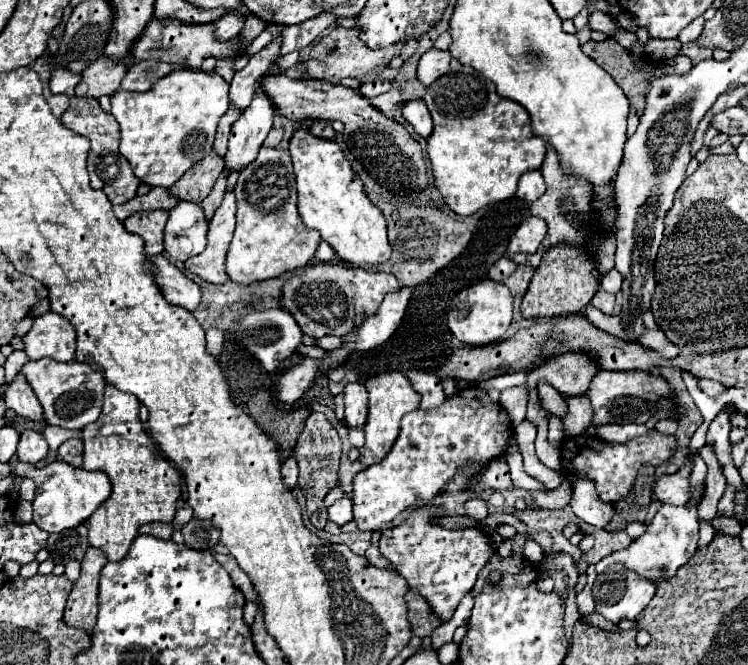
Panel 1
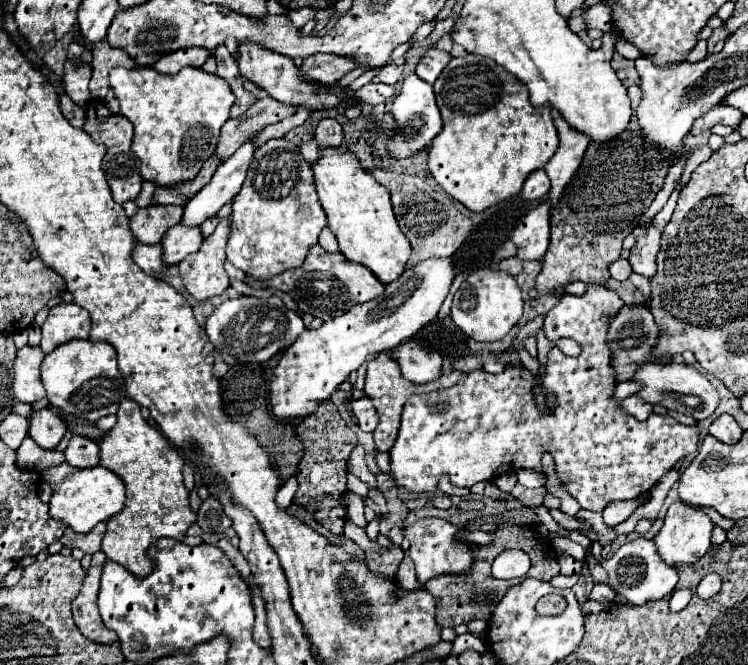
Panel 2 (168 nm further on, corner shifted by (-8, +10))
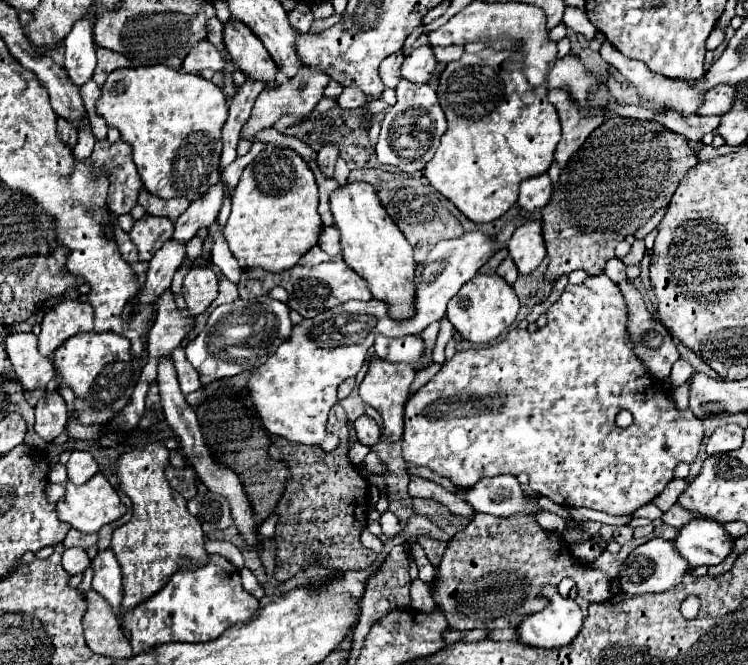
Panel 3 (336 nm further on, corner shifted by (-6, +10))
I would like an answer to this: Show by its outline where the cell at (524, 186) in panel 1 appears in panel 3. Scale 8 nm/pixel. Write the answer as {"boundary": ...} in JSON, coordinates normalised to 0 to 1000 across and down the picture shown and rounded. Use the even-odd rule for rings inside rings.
{"boundary":[[[727,260],[727,263],[698,272],[693,308],[703,317],[725,314],[735,302],[735,293],[738,293],[738,275],[733,260]]]}

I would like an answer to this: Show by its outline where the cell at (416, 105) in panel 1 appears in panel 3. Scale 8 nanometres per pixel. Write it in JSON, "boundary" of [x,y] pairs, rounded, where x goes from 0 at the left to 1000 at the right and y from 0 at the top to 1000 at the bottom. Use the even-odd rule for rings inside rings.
{"boundary":[[[537,119],[529,134],[529,149],[529,158],[519,161],[511,179],[503,215],[503,236],[508,245],[527,248],[543,260],[553,260],[567,254],[567,248],[583,230],[588,206],[596,197],[596,176],[591,161],[586,158],[580,128],[575,125],[551,125]]]}

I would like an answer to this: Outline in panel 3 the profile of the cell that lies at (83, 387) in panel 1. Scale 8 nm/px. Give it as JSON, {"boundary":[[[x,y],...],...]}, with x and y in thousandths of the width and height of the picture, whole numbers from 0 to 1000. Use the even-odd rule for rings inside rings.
{"boundary":[[[107,501],[83,516],[70,534],[70,546],[75,555],[75,588],[88,579],[99,588],[104,600],[120,603],[123,615],[147,615],[160,618],[182,576],[184,576],[184,549],[179,549],[174,534],[174,513],[155,501]]]}

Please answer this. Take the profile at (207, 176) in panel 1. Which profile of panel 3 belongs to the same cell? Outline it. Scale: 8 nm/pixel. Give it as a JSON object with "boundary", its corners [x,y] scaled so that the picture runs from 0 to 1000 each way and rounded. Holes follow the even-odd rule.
{"boundary":[[[406,98],[406,101],[398,107],[398,116],[385,119],[385,122],[382,122],[380,128],[374,128],[374,131],[364,131],[364,134],[356,131],[356,134],[345,143],[345,149],[342,149],[342,155],[340,155],[340,164],[337,164],[337,173],[334,173],[334,179],[329,182],[329,188],[324,191],[321,209],[337,212],[348,197],[366,191],[366,185],[372,182],[372,176],[380,176],[382,170],[388,170],[390,176],[406,176],[406,173],[412,173],[412,170],[422,161],[422,155],[428,152],[428,143],[430,143],[430,137],[433,137],[433,131],[439,128],[439,122],[441,122],[441,113],[430,110],[430,104],[420,104],[420,101]]]}

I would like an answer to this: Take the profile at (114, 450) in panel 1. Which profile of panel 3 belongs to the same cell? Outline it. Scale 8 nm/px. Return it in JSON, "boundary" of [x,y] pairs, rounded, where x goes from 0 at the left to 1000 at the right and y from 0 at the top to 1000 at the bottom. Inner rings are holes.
{"boundary":[[[219,663],[198,666],[187,678],[163,681],[158,687],[158,693],[155,693],[155,714],[158,714],[158,723],[160,723],[160,735],[176,753],[176,780],[171,786],[155,792],[152,802],[150,802],[150,814],[147,814],[147,826],[152,829],[160,853],[163,853],[163,865],[166,865],[163,868],[166,871],[166,904],[163,904],[163,913],[168,913],[168,916],[182,913],[184,907],[195,904],[203,892],[217,886],[217,880],[222,880],[227,865],[241,856],[246,841],[257,841],[262,847],[275,844],[273,802],[267,795],[265,780],[257,771],[251,771],[249,750],[225,729],[222,714],[219,714],[219,705],[225,699],[227,699],[227,675],[222,672]]]}

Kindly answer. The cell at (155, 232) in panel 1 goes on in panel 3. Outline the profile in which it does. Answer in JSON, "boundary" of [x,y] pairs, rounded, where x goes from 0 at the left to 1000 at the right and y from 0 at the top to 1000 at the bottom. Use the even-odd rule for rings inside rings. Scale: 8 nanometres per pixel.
{"boundary":[[[193,323],[190,329],[179,332],[176,347],[171,350],[174,359],[182,365],[187,392],[201,392],[201,386],[225,362],[233,350],[233,332],[225,326],[206,326]]]}

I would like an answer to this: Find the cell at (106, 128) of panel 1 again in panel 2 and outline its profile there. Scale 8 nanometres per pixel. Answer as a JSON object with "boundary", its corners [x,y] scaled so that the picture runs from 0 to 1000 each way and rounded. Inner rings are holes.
{"boundary":[[[123,149],[118,155],[118,164],[115,164],[112,197],[118,197],[118,203],[128,215],[136,215],[144,224],[144,230],[142,230],[142,236],[136,242],[136,254],[139,254],[142,269],[144,269],[144,278],[150,284],[150,296],[158,305],[168,305],[168,302],[182,299],[184,290],[187,290],[187,281],[190,281],[190,266],[187,266],[187,239],[174,224],[176,203],[179,203],[176,185],[168,176],[163,176],[163,173],[147,170],[147,164],[139,158],[139,152]]]}

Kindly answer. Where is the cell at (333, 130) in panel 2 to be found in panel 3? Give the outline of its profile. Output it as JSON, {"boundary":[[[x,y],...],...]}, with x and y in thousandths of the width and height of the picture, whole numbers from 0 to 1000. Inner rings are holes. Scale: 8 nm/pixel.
{"boundary":[[[436,215],[436,218],[430,218],[430,224],[425,227],[422,242],[425,242],[428,257],[430,257],[436,266],[444,266],[449,239],[452,239],[452,221],[449,221],[447,215]]]}

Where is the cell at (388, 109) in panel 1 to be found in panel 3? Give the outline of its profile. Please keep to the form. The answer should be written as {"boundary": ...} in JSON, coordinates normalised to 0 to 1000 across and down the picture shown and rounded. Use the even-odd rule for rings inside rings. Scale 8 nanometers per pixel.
{"boundary":[[[460,131],[457,143],[452,146],[452,158],[457,164],[476,164],[476,161],[484,161],[495,146],[489,146],[481,134],[473,134],[473,131]]]}

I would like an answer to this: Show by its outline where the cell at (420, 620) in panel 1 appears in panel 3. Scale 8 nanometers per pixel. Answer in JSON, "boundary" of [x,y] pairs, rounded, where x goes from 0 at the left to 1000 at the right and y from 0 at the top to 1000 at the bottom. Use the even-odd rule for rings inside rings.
{"boundary":[[[639,771],[626,792],[599,817],[586,853],[578,901],[610,949],[693,943],[701,925],[717,922],[730,910],[730,901],[717,898],[722,883],[730,877],[746,880],[754,868],[773,874],[775,898],[786,907],[802,907],[816,898],[813,868],[767,841],[759,820],[743,802],[725,795],[711,777],[666,779]]]}

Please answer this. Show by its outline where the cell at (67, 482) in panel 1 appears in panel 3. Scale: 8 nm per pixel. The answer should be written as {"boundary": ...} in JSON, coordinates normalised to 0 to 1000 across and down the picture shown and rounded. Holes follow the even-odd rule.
{"boundary":[[[128,711],[120,723],[115,723],[115,729],[99,729],[96,723],[88,723],[86,732],[88,732],[88,741],[75,756],[75,771],[78,771],[80,783],[94,786],[99,795],[104,795],[110,802],[128,802],[136,789],[150,786],[168,771],[168,762],[160,753],[155,735],[142,723],[142,717],[136,711]]]}

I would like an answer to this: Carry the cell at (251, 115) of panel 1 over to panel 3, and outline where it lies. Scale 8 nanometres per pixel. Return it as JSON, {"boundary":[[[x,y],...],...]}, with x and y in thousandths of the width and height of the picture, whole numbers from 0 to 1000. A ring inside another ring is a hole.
{"boundary":[[[294,269],[291,278],[283,278],[265,302],[257,302],[254,311],[235,329],[233,338],[233,359],[251,365],[265,344],[270,341],[281,341],[289,326],[294,311],[299,308],[299,296],[302,296],[302,275]]]}

